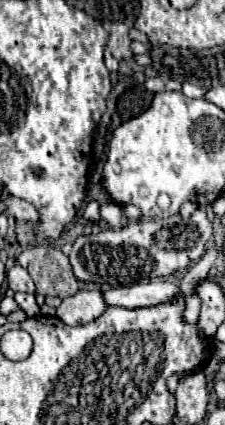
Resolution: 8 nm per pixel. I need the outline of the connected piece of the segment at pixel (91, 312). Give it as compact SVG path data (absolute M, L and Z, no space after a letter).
M80 290L62 300L62 304L56 308L56 316L68 326L80 326L100 316L104 308L106 304L100 296L100 290Z

